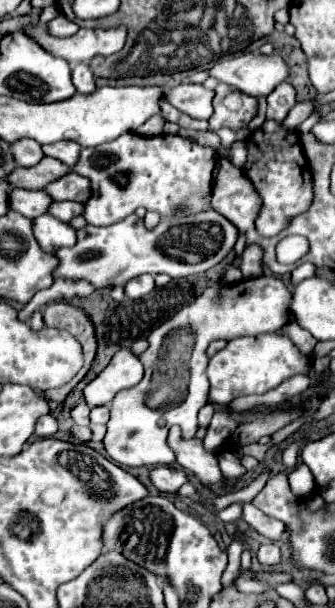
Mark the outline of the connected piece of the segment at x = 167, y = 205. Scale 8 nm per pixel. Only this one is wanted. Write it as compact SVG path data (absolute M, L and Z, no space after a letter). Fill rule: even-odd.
M128 132L98 148L84 148L72 170L92 180L92 198L86 202L84 210L88 224L110 226L134 214L138 206L162 216L172 216L180 206L186 208L186 214L206 210L216 162L218 152L214 148L188 138L174 134L142 138Z

